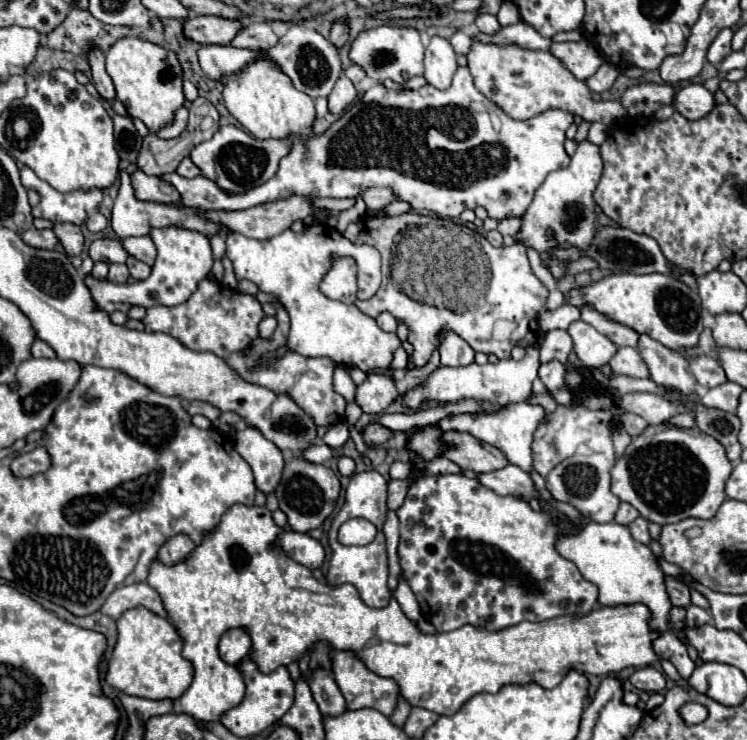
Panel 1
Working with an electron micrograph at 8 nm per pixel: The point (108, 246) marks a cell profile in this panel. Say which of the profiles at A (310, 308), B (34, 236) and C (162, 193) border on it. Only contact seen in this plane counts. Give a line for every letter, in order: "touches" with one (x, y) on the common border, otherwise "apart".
A: apart
B: apart
C: apart

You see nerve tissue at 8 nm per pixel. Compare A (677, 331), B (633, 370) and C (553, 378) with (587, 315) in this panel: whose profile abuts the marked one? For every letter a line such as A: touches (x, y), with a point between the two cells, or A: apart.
A: touches (610, 318)
B: touches (629, 346)
C: apart

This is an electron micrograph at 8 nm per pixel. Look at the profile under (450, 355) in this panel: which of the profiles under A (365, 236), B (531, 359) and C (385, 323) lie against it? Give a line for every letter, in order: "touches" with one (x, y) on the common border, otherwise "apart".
A: touches (460, 338)
B: touches (457, 366)
C: apart

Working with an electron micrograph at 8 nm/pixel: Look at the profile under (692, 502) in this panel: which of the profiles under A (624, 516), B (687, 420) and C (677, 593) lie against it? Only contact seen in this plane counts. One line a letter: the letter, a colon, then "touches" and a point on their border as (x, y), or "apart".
A: touches (632, 506)
B: touches (679, 426)
C: apart

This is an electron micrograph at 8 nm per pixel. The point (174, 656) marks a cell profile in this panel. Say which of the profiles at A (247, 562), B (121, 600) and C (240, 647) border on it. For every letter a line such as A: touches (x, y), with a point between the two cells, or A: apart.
A: touches (184, 658)
B: touches (144, 608)
C: apart

